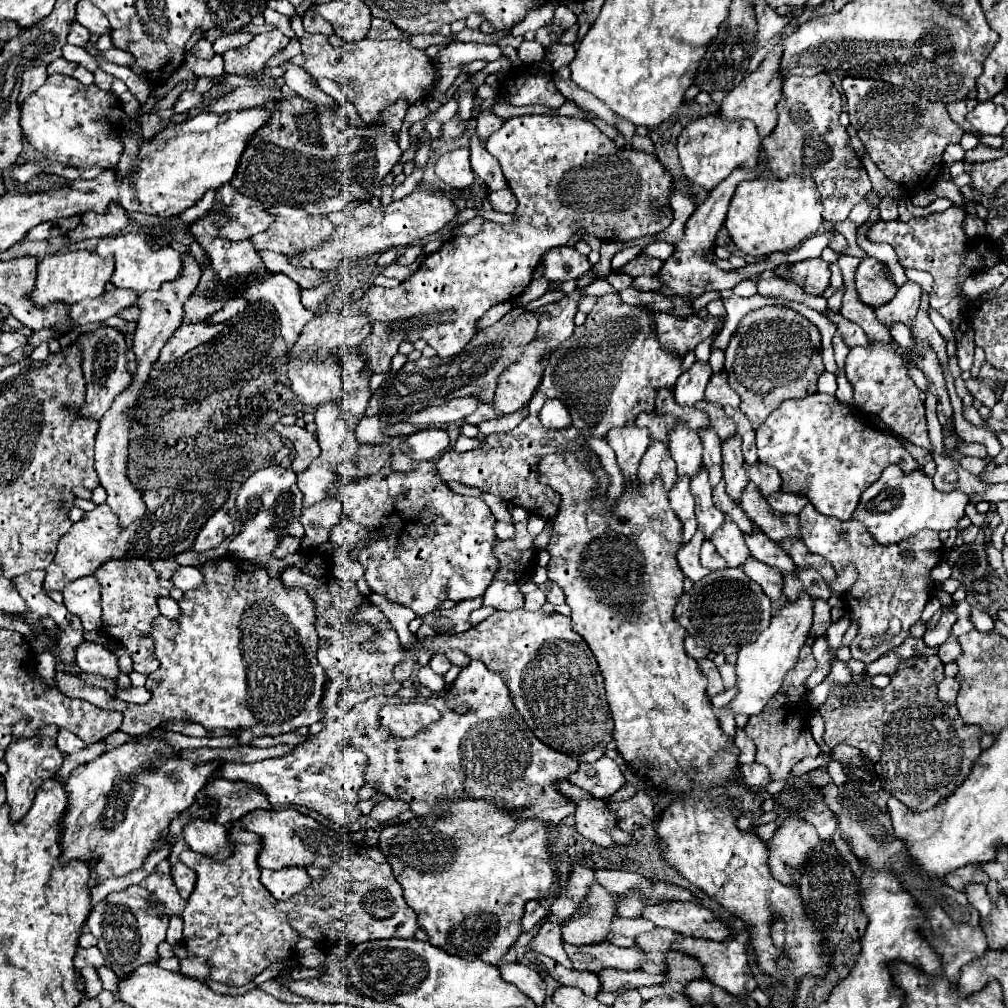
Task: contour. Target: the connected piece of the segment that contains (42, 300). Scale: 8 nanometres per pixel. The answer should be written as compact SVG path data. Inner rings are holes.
M66 251L62 255L46 255L38 263L36 289L30 299L40 305L56 303L56 301L64 305L74 305L86 297L96 299L104 293L104 285L108 283L112 271L114 271L114 259L100 257L98 253L90 253L90 251Z

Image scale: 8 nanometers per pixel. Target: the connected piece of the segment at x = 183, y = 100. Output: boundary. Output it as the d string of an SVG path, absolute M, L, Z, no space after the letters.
M184 91L176 105L174 105L174 113L186 113L186 111L192 111L196 107L200 107L200 103L204 101L204 95L198 93L198 91Z

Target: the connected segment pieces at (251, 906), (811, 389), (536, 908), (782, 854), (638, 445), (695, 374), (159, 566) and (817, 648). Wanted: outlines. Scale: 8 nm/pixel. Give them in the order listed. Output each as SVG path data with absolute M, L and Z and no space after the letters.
M238 821L230 829L230 839L234 841L234 853L226 859L226 863L216 863L204 855L198 855L194 851L184 851L180 855L180 861L194 869L198 873L196 887L186 903L186 909L182 913L184 917L184 945L188 951L192 951L196 957L192 959L182 959L182 973L196 977L196 979L206 979L212 977L214 981L226 983L226 985L246 985L250 983L258 973L262 973L270 963L286 959L288 955L294 953L298 933L290 927L286 915L274 909L276 899L270 895L270 891L260 883L260 867L256 863L258 857L258 835L242 831L238 827Z
M762 307L748 313L726 349L724 369L730 387L740 395L740 409L750 417L754 429L786 399L816 393L816 379L824 371L818 329L786 307Z
M528 901L526 903L526 913L522 917L522 929L524 931L530 931L544 917L546 917L546 909L538 901Z
M788 817L776 831L772 847L772 873L782 883L798 883L808 851L818 845L818 833L800 817Z
M628 425L620 429L610 429L606 433L606 441L616 451L616 459L622 469L624 483L630 483L630 479L636 479L642 453L650 443L650 433L636 425Z
M696 361L688 371L684 371L678 377L678 383L674 385L676 401L680 405L696 405L698 401L702 401L702 395L710 381L710 375L712 375L710 363Z
M158 559L158 561L152 561L152 569L158 573L158 577L162 577L162 579L170 579L172 577L172 573L178 569L180 565L174 561L174 559L168 559L168 561L164 561L164 559Z
M818 637L818 639L814 641L812 653L814 653L816 661L818 661L818 667L816 667L816 671L810 675L810 679L806 681L806 687L810 687L810 689L822 683L822 681L828 677L828 673L830 673L832 655L830 655L830 645L828 645L826 637Z

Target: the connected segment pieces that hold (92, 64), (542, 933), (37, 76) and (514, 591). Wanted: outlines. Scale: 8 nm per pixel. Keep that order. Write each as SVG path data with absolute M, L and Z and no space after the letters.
M67 43L62 47L62 57L68 61L78 63L78 65L82 65L82 67L86 67L88 71L98 69L96 57L92 57L92 55L90 55L86 49L82 49L82 47Z
M554 921L542 923L538 935L530 941L530 947L532 947L536 953L542 953L542 955L552 957L554 961L558 961L558 963L564 965L564 967L572 967L570 959L566 957L566 953L564 953L564 949L562 949L560 923L554 923Z
M44 65L24 71L22 85L20 85L20 95L18 95L18 105L22 105L26 97L30 97L34 91L38 91L38 87L46 81L46 77L48 77L48 73L46 73Z
M492 581L492 585L484 593L484 605L496 611L514 611L524 605L524 595L514 583Z

